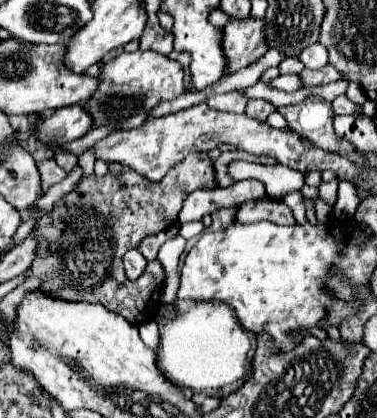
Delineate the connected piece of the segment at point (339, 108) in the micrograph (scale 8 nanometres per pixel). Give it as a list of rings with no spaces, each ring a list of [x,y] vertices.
[[[339,95],[333,99],[333,109],[335,109],[335,115],[353,115],[353,113],[361,111],[361,105],[353,103],[345,95]]]

